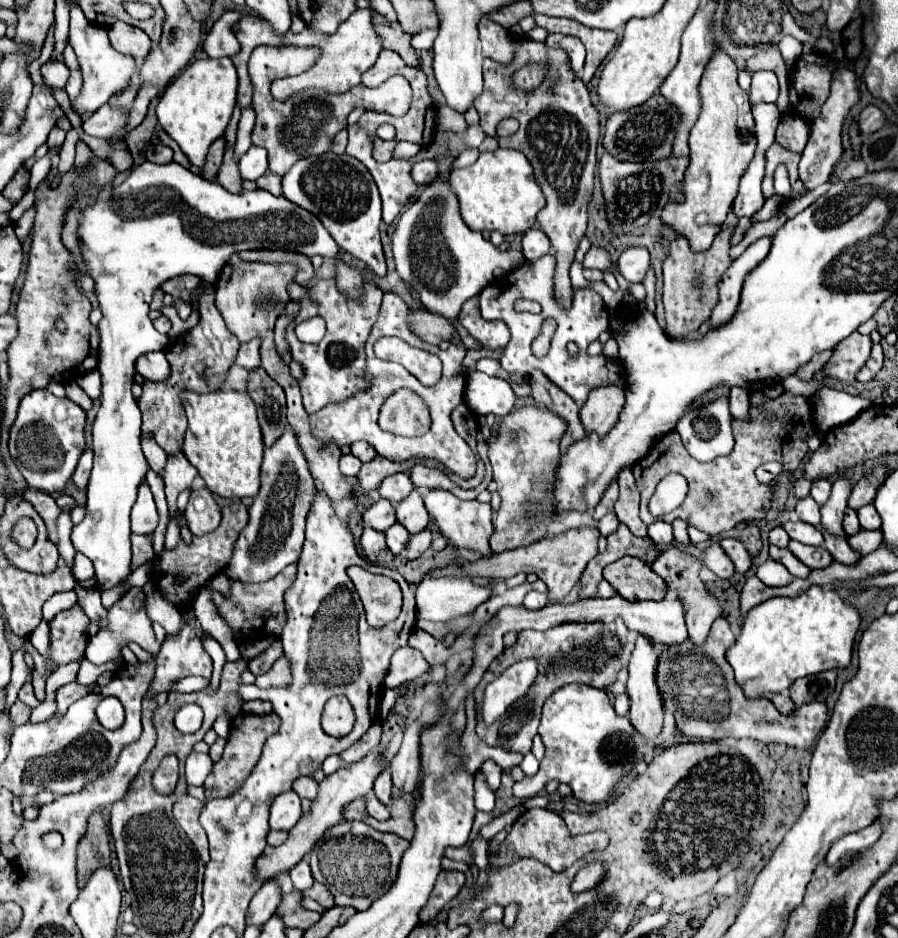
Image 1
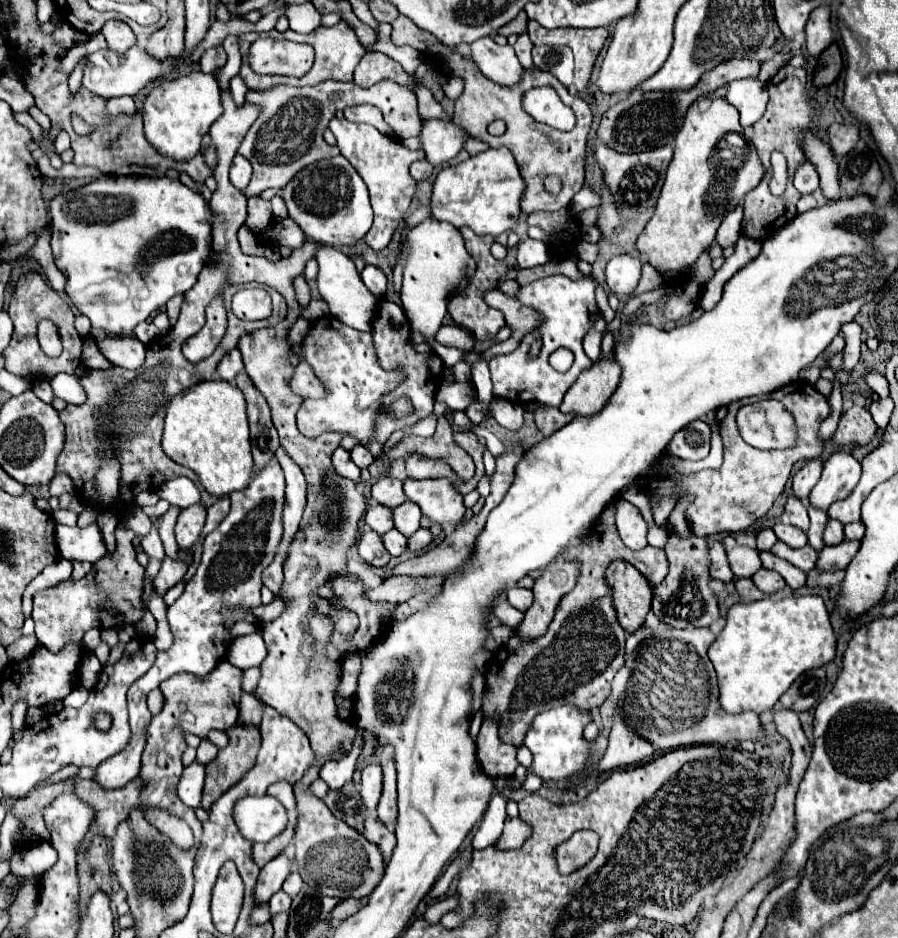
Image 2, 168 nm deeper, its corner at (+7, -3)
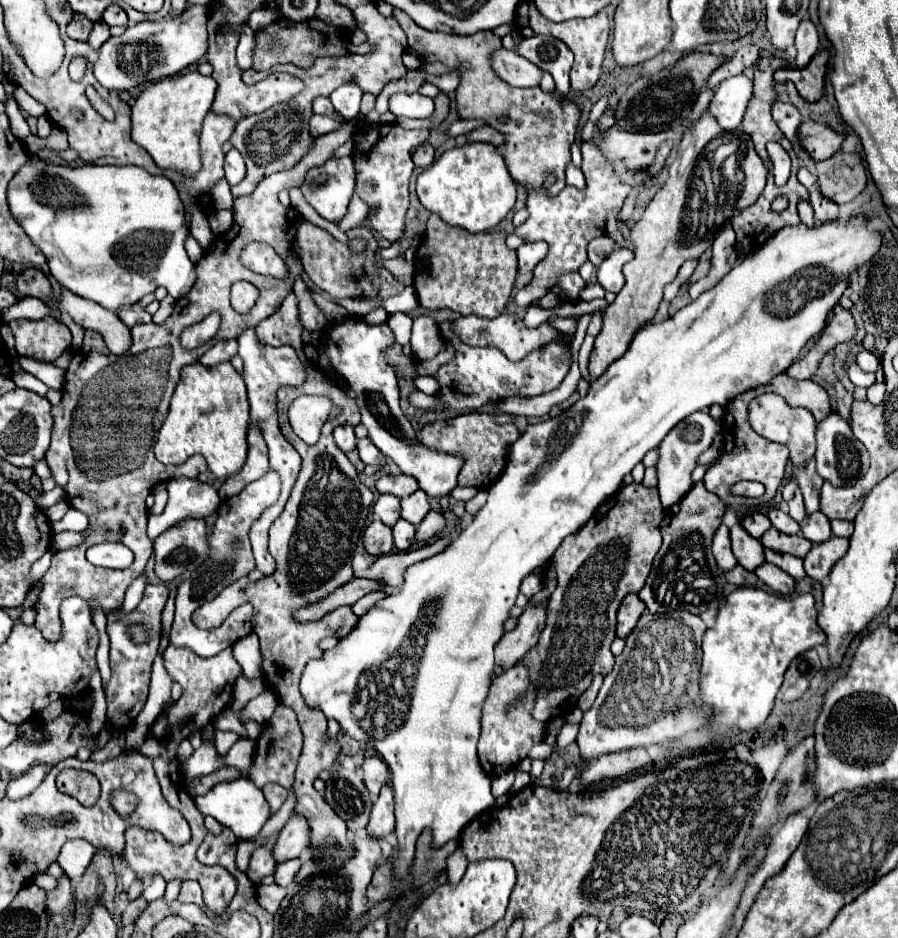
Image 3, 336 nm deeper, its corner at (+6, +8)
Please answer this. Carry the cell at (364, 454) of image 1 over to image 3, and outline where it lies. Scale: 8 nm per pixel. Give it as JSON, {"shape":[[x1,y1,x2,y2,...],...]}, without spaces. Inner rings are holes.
{"shape":[[358,439,358,453,360,453,360,459,366,463,366,465,380,465,382,463,382,455,380,451,372,445,370,439]]}

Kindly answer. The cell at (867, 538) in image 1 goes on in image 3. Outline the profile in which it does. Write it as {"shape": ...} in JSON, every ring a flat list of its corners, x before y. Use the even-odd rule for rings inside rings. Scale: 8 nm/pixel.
{"shape":[[830,537,828,541,822,541,816,547,812,547,812,551,804,557,806,575,816,581,822,581,830,575,834,563,846,555,848,547,850,539,846,537]]}

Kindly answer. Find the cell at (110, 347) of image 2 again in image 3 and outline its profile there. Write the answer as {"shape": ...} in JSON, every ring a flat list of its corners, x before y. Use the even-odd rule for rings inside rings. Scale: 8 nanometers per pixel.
{"shape":[[62,291,60,303,58,303,60,311,68,311,70,317,82,325,84,329,92,329,98,331,104,337,106,347,114,353,114,355,122,355,124,351,128,351,128,347,132,347,132,335,130,335,130,327,126,327,120,317,100,305,96,305,94,301,76,297,70,291]]}

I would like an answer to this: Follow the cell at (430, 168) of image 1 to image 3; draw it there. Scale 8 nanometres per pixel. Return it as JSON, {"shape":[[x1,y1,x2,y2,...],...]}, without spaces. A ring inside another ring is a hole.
{"shape":[[422,143,422,145,414,151,412,159,414,159,414,165,416,165,416,167,422,167,422,169,430,167,430,165,434,163,434,147,432,147,430,143]]}

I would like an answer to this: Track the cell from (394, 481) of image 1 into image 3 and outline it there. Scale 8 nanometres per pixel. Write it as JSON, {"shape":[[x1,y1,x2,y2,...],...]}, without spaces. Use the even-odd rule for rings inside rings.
{"shape":[[384,473,376,481,376,489,378,489,378,493,390,493,390,495,396,495,398,499,404,499,418,489,418,483,416,483,416,479,402,475,402,473,400,475]]}

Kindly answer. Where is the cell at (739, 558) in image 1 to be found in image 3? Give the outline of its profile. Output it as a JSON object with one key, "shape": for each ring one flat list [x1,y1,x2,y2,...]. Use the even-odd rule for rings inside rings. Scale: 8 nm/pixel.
{"shape":[[734,525,730,529,730,537,732,537,734,557,738,559,738,563,744,569,754,571,756,567,760,567,764,563,762,543,758,539,752,539,752,535,748,535,748,531,744,531,742,525]]}

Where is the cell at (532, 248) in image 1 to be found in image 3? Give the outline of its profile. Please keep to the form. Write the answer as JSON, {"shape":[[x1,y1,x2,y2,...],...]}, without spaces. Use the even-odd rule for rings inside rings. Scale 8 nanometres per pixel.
{"shape":[[536,241,536,243,524,243,518,247,518,271,530,273,548,253,548,243]]}

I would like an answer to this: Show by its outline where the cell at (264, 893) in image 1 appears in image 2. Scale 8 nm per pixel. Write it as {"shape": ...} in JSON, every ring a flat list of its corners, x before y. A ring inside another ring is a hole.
{"shape":[[281,852,261,868,259,880,255,886,255,902,267,902,275,892,281,890,285,878,289,876,289,866,291,866,291,860,287,858,285,852]]}

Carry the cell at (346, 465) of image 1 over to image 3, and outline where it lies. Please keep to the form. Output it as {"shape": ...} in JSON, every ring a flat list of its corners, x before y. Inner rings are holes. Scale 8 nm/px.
{"shape":[[342,425,334,429,334,441,340,447,340,451,348,453,356,447,356,437,354,437,354,427,352,425]]}

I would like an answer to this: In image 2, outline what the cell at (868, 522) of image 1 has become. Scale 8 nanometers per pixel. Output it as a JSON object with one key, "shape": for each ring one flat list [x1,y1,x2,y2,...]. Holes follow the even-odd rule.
{"shape":[[853,522,853,524,847,524,843,532,845,532,847,540,861,540,865,534,865,526,863,526,863,522]]}

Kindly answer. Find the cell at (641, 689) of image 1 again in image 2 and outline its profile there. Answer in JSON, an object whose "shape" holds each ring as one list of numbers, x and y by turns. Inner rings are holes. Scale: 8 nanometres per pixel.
{"shape":[[617,714,613,718,609,746,599,762,599,772,637,766,637,764,649,760,651,756,653,756,653,746,649,742,643,742,643,738,635,738,635,734,631,734,631,730,627,730,627,724,623,724,623,718,619,718,619,714]]}

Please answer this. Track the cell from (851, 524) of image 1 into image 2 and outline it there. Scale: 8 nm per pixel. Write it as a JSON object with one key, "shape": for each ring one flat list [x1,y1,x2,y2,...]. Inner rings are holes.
{"shape":[[829,520,827,526,825,526,825,532,823,532,823,542,827,546,835,546,835,544,843,542,843,524]]}

